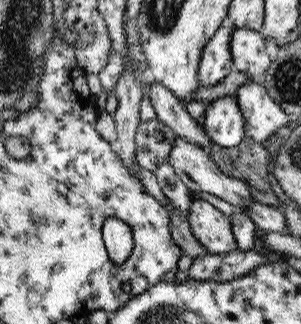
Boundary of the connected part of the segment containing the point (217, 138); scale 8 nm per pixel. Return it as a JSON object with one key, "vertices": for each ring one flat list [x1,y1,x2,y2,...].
{"vertices":[[232,95,210,102,204,113,204,129,212,143,234,147,244,139,244,117]]}

